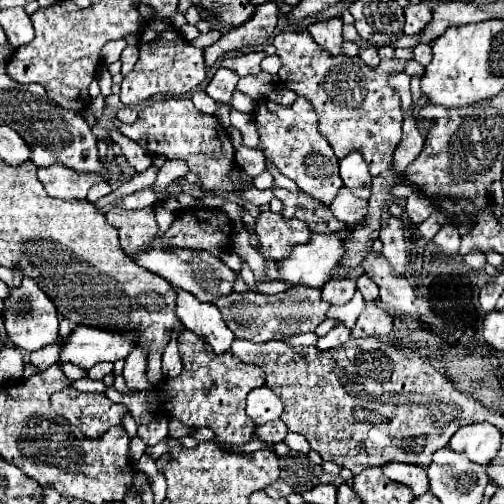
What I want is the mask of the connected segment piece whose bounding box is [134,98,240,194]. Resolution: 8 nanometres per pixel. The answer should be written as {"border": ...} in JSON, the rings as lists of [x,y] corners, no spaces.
{"border":[[[166,98],[144,106],[138,112],[138,120],[134,124],[134,140],[150,156],[164,156],[166,160],[184,160],[190,172],[198,176],[196,186],[204,192],[216,190],[220,194],[240,190],[240,186],[230,180],[230,172],[238,166],[234,160],[236,150],[228,134],[222,130],[220,120],[216,116],[198,112],[190,98]]]}

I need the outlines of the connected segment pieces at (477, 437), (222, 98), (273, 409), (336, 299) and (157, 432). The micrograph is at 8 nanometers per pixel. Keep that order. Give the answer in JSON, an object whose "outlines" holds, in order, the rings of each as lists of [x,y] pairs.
{"outlines":[[[[468,424],[460,428],[450,440],[452,450],[468,454],[472,462],[484,466],[496,458],[500,444],[502,444],[502,432],[492,424]]],[[[218,68],[218,72],[214,74],[214,78],[210,80],[210,84],[206,86],[206,92],[216,102],[232,106],[230,102],[232,102],[232,94],[236,90],[236,84],[238,84],[238,78],[236,78],[236,74],[232,74],[232,70]]],[[[262,386],[260,390],[252,390],[252,394],[248,394],[246,412],[256,425],[262,425],[280,418],[283,404],[272,390],[268,390],[268,386]]],[[[332,278],[324,284],[322,296],[332,306],[344,306],[346,302],[352,300],[354,292],[356,292],[356,280],[352,280],[352,278]]],[[[160,418],[148,424],[140,424],[138,436],[146,442],[146,446],[156,446],[158,442],[162,442],[168,436],[168,420]]]]}

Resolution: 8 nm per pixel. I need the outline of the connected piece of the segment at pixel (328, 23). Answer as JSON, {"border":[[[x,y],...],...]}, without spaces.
{"border":[[[330,18],[308,26],[316,44],[324,46],[332,56],[340,54],[342,48],[342,18]]]}

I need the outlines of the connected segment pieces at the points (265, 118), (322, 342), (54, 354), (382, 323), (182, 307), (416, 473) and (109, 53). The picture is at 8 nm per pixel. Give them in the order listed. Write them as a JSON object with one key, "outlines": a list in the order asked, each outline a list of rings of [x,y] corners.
{"outlines":[[[[296,98],[292,106],[280,106],[270,100],[260,100],[254,110],[254,124],[260,132],[260,142],[266,158],[274,162],[284,176],[294,180],[302,192],[330,206],[338,190],[342,188],[342,180],[338,174],[338,160],[332,154],[332,148],[316,130],[318,122],[310,102],[306,98]]],[[[340,324],[340,326],[332,328],[332,330],[330,330],[326,336],[318,338],[316,346],[318,346],[320,350],[328,350],[328,348],[334,348],[334,346],[344,344],[348,338],[350,338],[350,330],[348,330],[344,324]]],[[[56,338],[56,342],[44,346],[42,350],[36,350],[30,354],[30,364],[34,364],[40,370],[46,370],[48,366],[56,364],[60,360],[60,348],[64,346],[64,338]]],[[[366,304],[356,326],[352,328],[352,338],[384,338],[392,332],[394,318],[376,304]]],[[[182,288],[174,290],[176,290],[176,316],[182,322],[182,326],[186,330],[192,330],[200,340],[208,342],[216,350],[216,354],[230,350],[234,334],[224,324],[220,310],[214,304],[200,302]]],[[[392,462],[388,466],[382,466],[384,474],[394,480],[394,482],[400,482],[408,488],[412,488],[412,492],[416,496],[422,496],[428,492],[428,476],[426,476],[426,470],[424,468],[418,468],[418,466],[404,466],[404,464],[398,464],[398,462]]],[[[112,40],[112,42],[108,42],[108,44],[102,48],[102,52],[100,52],[102,62],[112,64],[112,62],[120,60],[120,54],[122,54],[122,50],[124,50],[126,46],[128,46],[126,40]]]]}

